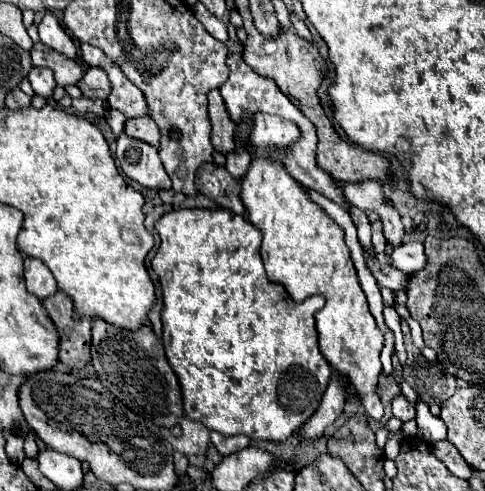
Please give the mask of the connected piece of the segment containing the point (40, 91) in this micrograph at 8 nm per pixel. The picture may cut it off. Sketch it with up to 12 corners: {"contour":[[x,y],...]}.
{"contour":[[34,67],[28,75],[40,97],[52,97],[56,87],[50,69]]}

